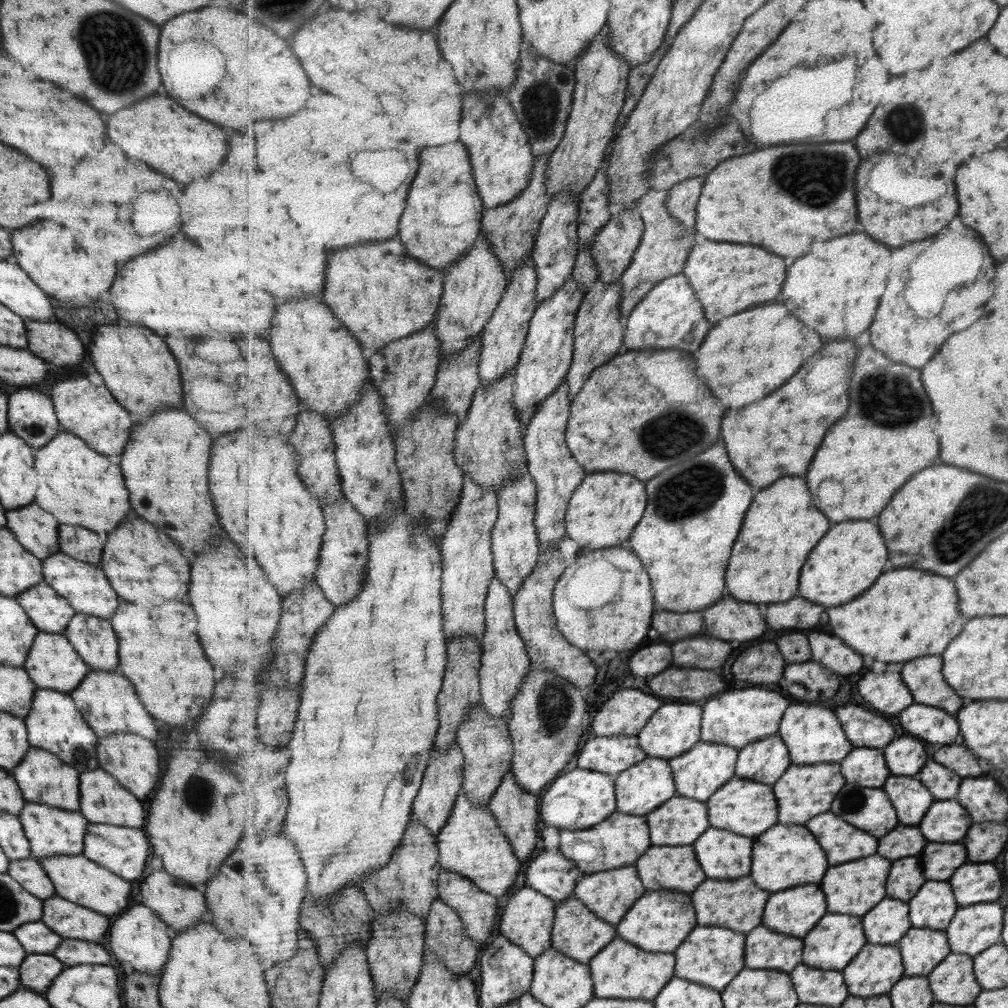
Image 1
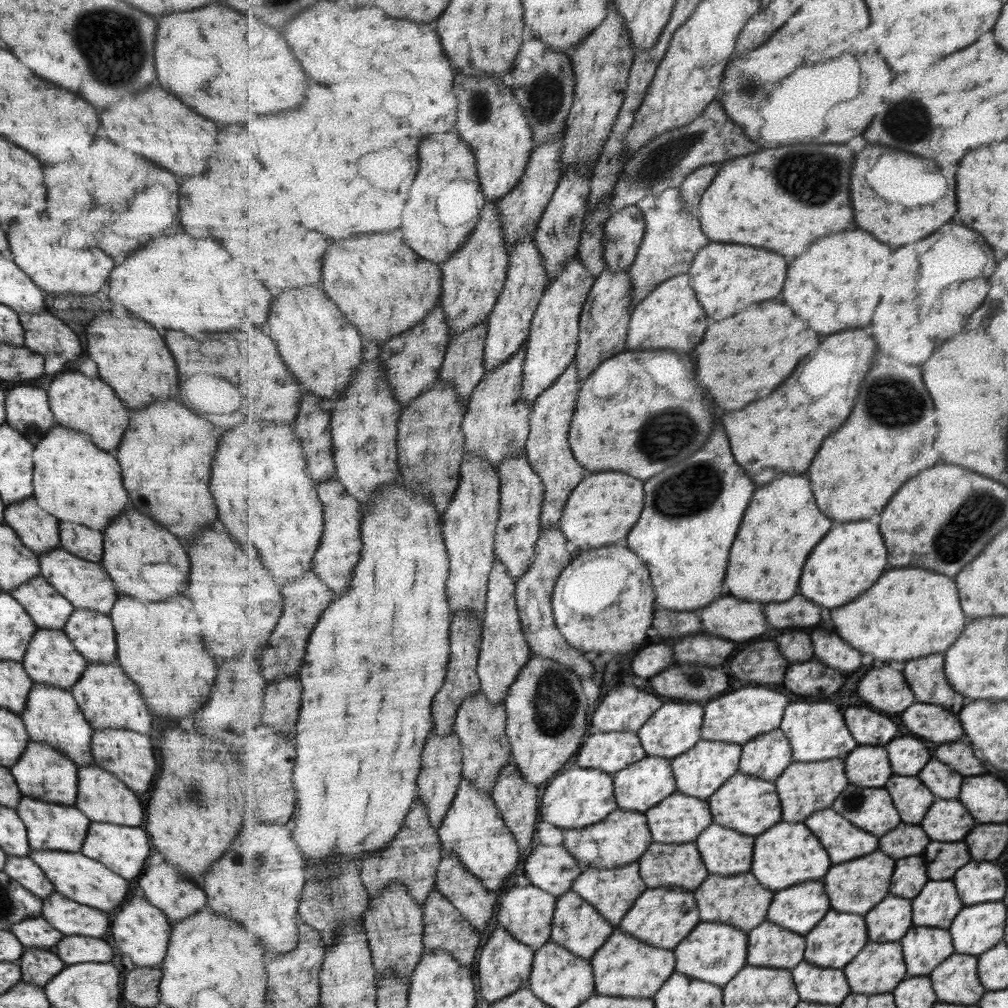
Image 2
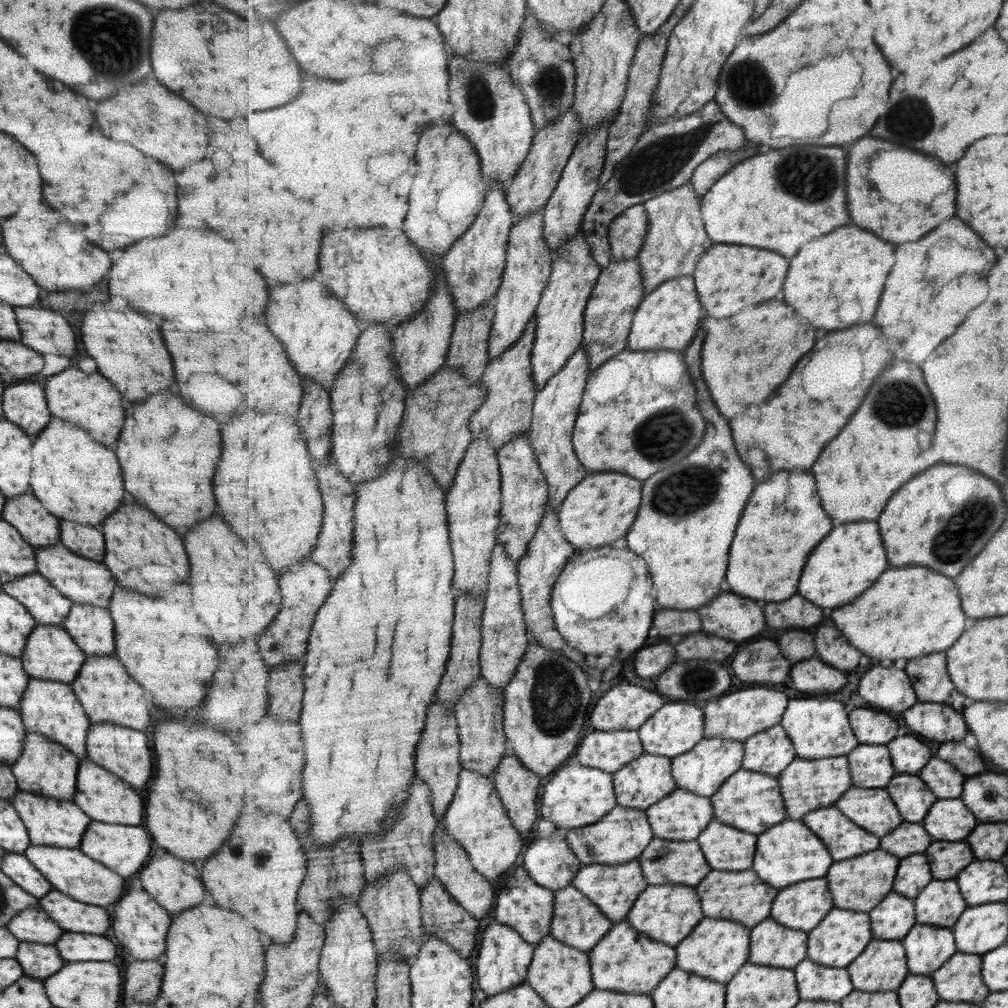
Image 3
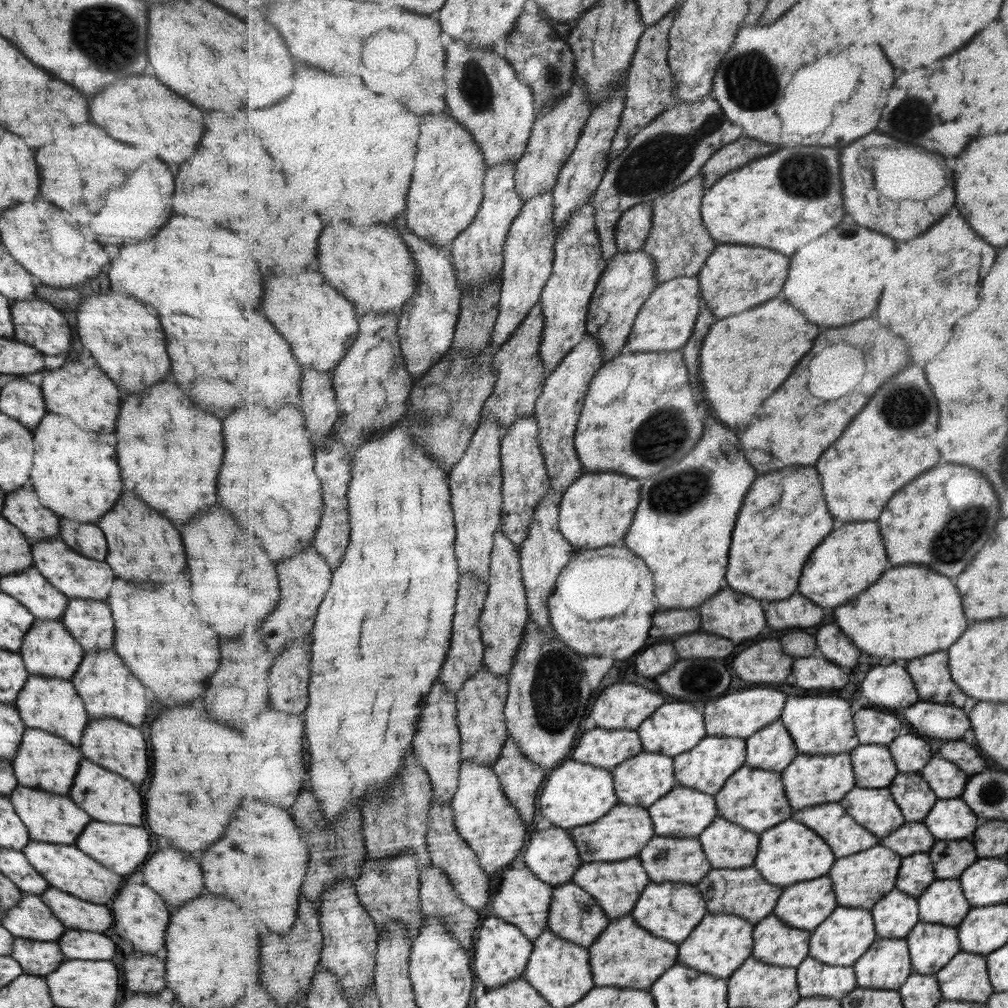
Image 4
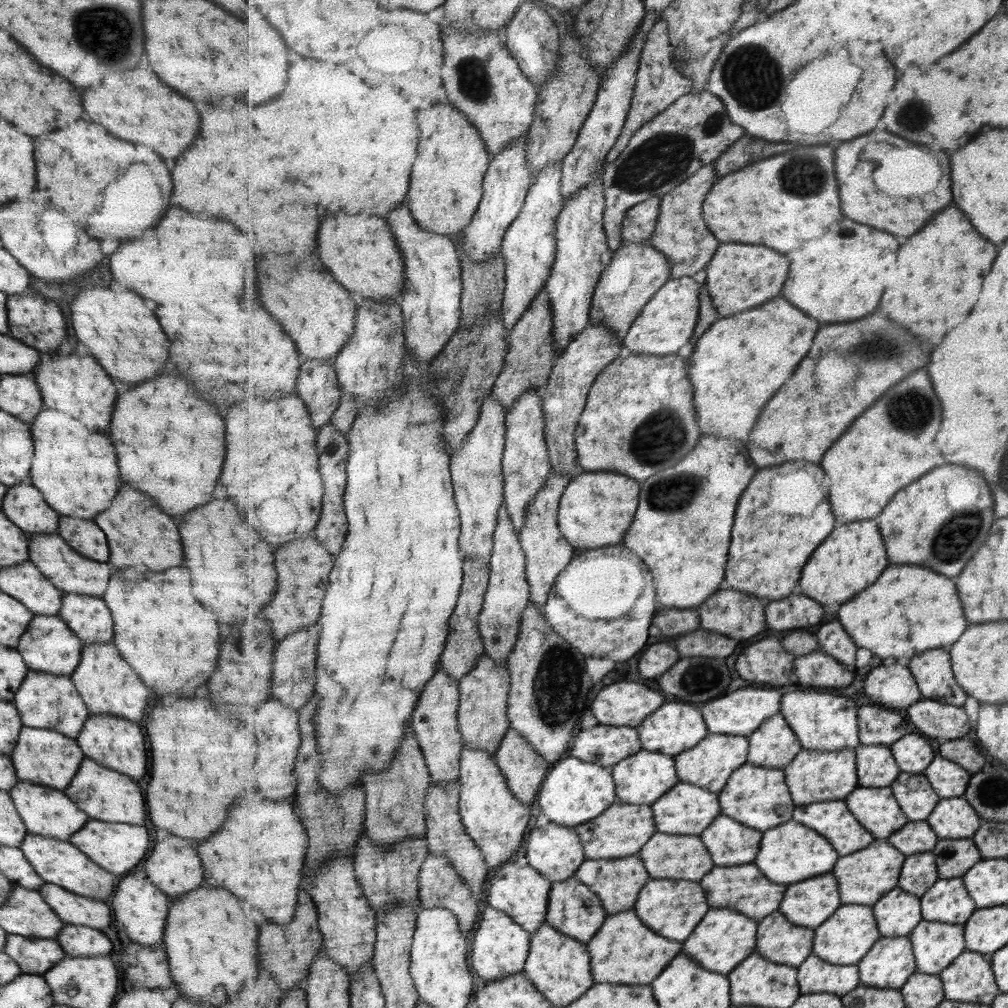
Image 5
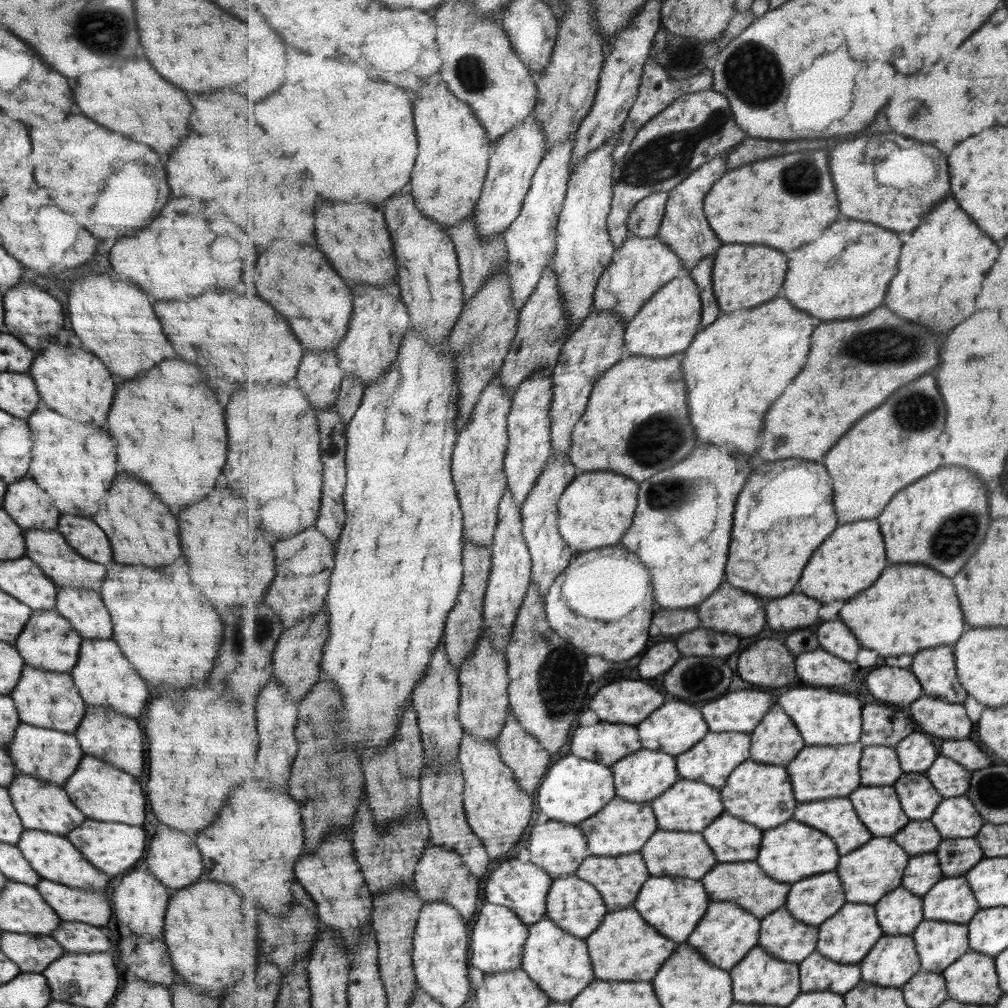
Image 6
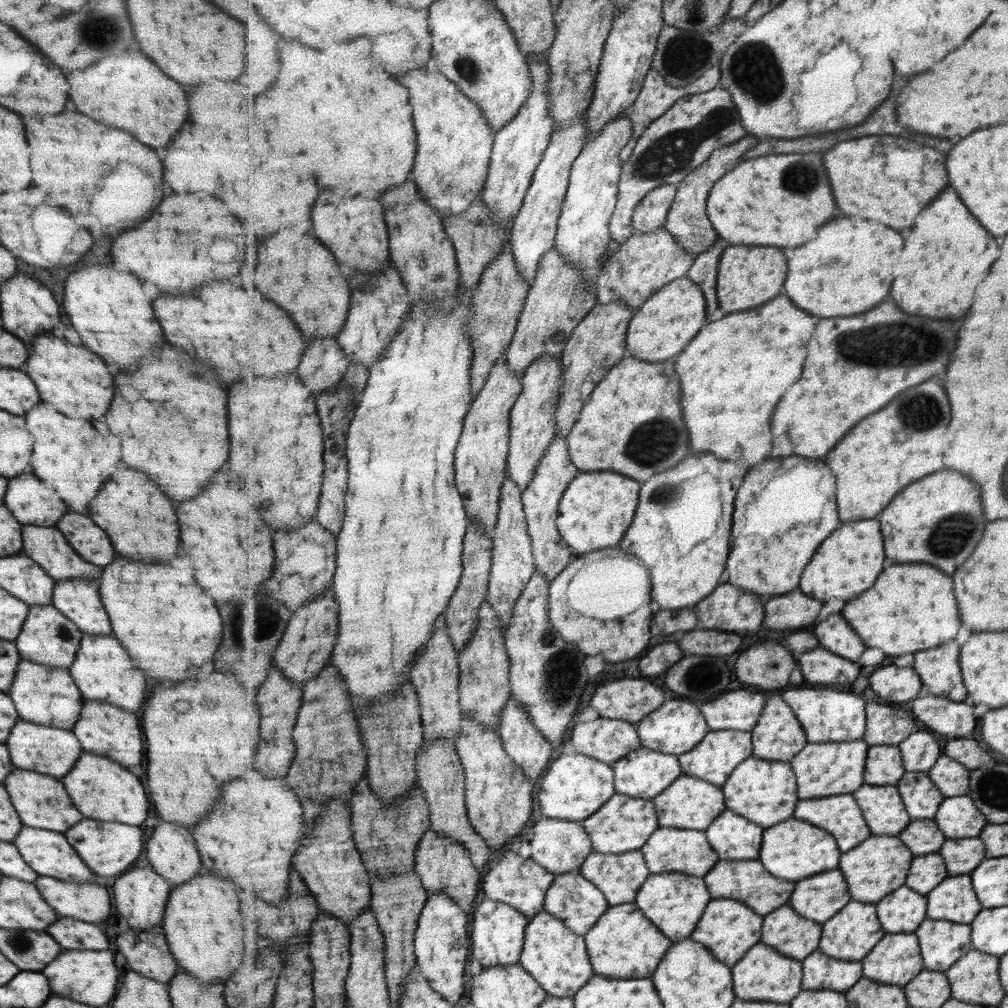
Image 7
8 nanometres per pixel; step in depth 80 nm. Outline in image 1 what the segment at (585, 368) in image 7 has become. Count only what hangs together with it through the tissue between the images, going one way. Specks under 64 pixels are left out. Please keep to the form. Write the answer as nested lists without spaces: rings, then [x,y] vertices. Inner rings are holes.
[[[567,380],[547,397],[537,414],[531,419],[524,436],[526,440],[526,453],[528,456],[528,472],[534,477],[538,485],[538,512],[535,515],[535,524],[538,528],[541,549],[547,550],[552,546],[561,544],[561,540],[567,536],[565,532],[565,514],[569,508],[569,500],[577,486],[585,478],[583,466],[575,460],[571,449],[568,447],[566,435],[571,418],[571,391]]]

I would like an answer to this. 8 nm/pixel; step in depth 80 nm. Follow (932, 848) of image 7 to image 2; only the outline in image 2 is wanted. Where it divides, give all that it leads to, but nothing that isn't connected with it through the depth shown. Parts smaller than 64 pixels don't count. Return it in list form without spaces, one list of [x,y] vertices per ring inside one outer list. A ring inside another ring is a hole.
[[[903,822],[894,830],[895,832],[889,831],[885,836],[880,837],[880,850],[887,853],[887,856],[895,856],[895,860],[924,854],[932,841],[925,830],[915,824]]]

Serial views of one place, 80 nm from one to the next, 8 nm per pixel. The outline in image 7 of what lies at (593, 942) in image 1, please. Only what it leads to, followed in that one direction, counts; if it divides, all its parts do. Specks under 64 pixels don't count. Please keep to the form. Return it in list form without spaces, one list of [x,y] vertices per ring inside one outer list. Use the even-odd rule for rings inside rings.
[[[581,870],[567,872],[557,876],[550,891],[546,894],[546,909],[565,923],[573,932],[579,932],[579,936],[585,936],[591,928],[598,924],[599,918],[610,908],[610,903],[605,900],[606,894],[599,890],[593,881],[581,876]]]

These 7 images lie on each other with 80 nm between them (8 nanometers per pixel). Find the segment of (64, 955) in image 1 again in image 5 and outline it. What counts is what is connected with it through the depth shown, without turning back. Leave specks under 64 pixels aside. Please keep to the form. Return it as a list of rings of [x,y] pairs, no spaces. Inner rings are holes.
[[[63,926],[57,944],[67,956],[107,956],[111,952],[111,942],[97,930],[85,926]]]

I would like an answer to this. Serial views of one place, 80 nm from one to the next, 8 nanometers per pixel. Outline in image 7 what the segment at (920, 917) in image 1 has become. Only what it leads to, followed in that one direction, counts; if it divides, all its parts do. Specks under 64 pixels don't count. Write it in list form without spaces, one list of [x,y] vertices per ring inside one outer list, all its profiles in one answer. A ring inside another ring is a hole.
[[[969,874],[950,876],[927,897],[929,900],[928,918],[934,920],[971,924],[984,910]]]

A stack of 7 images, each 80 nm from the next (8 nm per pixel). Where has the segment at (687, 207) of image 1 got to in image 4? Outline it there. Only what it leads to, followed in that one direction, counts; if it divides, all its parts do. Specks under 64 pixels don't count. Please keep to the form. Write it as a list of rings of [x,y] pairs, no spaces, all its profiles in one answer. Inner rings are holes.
[[[747,135],[740,137],[734,143],[720,148],[703,166],[700,174],[704,174],[705,188],[711,188],[717,180],[727,176],[729,172],[777,150],[779,146],[771,146]]]

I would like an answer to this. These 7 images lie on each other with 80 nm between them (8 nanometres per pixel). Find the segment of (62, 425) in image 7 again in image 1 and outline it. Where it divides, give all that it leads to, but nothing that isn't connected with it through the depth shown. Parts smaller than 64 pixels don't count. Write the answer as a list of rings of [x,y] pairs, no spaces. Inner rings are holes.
[[[59,432],[53,440],[36,449],[33,458],[37,474],[35,504],[49,512],[59,524],[81,526],[101,538],[101,532],[111,532],[111,528],[117,528],[125,520],[129,502],[119,466],[91,452],[81,439]]]

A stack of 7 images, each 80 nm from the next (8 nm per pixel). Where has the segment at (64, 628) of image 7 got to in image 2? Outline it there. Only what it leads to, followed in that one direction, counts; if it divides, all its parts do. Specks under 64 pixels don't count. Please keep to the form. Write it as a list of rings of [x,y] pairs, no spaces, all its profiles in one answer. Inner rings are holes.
[[[45,628],[37,629],[33,633],[20,663],[25,674],[34,684],[49,684],[49,686],[67,690],[70,690],[78,682],[88,665],[88,662],[73,648],[71,641],[62,630],[47,630]]]

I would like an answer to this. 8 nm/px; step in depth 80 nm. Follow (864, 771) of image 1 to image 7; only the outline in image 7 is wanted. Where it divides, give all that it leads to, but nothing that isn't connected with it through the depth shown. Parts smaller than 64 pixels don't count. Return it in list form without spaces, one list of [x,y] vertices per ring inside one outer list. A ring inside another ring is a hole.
[[[889,745],[870,748],[866,764],[866,783],[877,785],[897,785],[906,774],[902,749]]]

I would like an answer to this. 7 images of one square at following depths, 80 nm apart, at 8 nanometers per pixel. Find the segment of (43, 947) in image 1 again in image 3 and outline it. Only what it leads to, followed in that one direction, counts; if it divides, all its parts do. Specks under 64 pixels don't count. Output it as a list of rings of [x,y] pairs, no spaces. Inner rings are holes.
[[[23,908],[7,923],[6,929],[18,942],[37,942],[37,944],[55,944],[55,940],[63,934],[47,914],[37,908]]]

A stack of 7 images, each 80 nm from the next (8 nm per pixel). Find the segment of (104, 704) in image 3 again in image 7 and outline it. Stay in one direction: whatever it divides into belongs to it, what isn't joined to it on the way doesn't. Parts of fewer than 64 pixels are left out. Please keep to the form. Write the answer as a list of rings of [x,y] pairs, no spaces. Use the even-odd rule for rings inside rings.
[[[83,634],[75,658],[66,671],[71,674],[83,702],[97,700],[134,713],[145,698],[143,672],[135,668],[115,638]]]

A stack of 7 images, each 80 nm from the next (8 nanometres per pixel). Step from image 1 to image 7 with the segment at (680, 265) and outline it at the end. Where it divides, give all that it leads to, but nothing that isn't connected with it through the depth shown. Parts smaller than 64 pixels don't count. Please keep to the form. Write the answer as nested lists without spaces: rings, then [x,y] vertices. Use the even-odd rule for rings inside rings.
[[[749,133],[741,140],[719,148],[713,152],[711,158],[707,159],[702,167],[697,167],[695,171],[687,175],[683,183],[679,184],[678,194],[671,205],[670,214],[664,227],[678,240],[679,244],[686,248],[687,252],[696,254],[698,257],[717,243],[719,234],[717,234],[717,230],[715,230],[707,212],[710,190],[718,182],[719,178],[723,178],[727,172],[731,172],[739,162],[742,162],[742,156],[761,140],[761,137]]]

